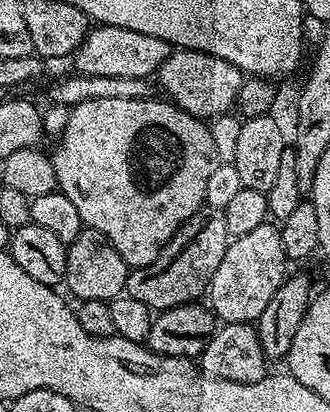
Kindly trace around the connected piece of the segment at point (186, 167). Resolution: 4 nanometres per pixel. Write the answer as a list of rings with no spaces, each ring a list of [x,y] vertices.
[[[95,98],[94,100],[88,100],[87,102],[79,102],[72,105],[68,109],[69,121],[65,124],[65,133],[61,136],[61,145],[57,149],[52,149],[51,159],[55,166],[55,174],[57,175],[57,187],[60,192],[67,194],[67,198],[71,198],[72,204],[75,206],[75,210],[79,210],[79,218],[82,225],[87,228],[94,228],[99,234],[103,234],[103,238],[107,238],[111,242],[111,246],[115,246],[115,250],[119,250],[119,254],[123,258],[123,262],[129,265],[130,269],[138,268],[139,266],[147,266],[151,262],[155,262],[155,258],[159,258],[159,254],[167,246],[167,242],[174,236],[184,224],[189,223],[189,220],[198,212],[198,210],[205,204],[205,195],[207,194],[207,181],[211,178],[211,170],[215,170],[215,166],[218,163],[215,145],[212,142],[212,134],[210,132],[210,125],[206,123],[204,119],[193,116],[190,112],[184,112],[181,108],[178,108],[176,104],[170,102],[168,99],[150,98],[148,100],[132,100],[131,98]]]

